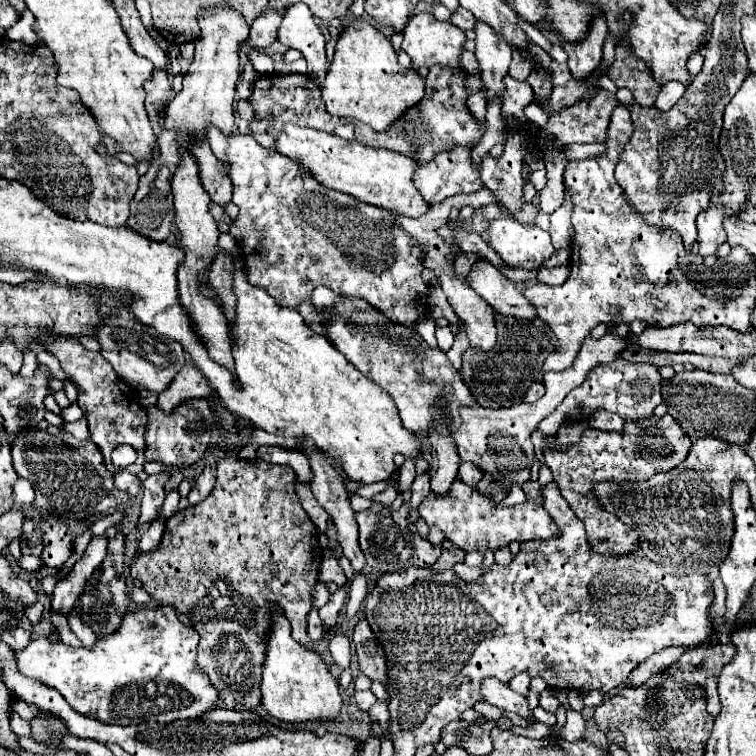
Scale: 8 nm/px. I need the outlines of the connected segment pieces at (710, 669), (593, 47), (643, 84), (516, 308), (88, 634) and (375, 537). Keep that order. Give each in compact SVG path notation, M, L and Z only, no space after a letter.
M719 642L715 646L691 648L679 660L675 660L665 672L679 682L687 682L691 686L705 686L709 676L719 676L725 664L729 664L735 656L735 646L731 642Z
M601 16L599 20L595 20L595 24L591 24L591 36L587 36L583 44L561 44L569 56L567 66L575 80L585 80L599 68L605 36L607 36L607 24Z
M617 44L615 60L607 70L607 76L617 84L617 88L627 88L633 92L633 98L637 104L643 108L653 106L657 94L659 94L659 84L647 76L647 64L643 60L631 60L627 56L627 48L623 44Z
M491 262L475 264L475 272L471 272L467 282L495 312L521 320L537 318L535 306Z
M71 612L69 616L69 628L75 632L75 636L83 642L85 648L93 648L95 646L95 634L91 632L91 628L87 628L81 620L79 620L79 612Z
M371 510L359 512L357 524L359 524L359 546L367 558L367 566L373 568L375 572L395 572L421 564L431 566L441 556L441 546L433 546L427 538L411 534L409 530L401 530L401 526L395 524L391 518L381 518Z

